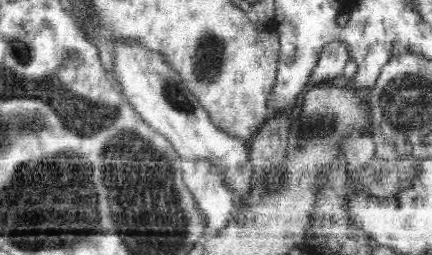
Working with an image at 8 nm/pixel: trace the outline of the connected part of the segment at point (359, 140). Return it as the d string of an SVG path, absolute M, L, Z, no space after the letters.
M355 133L351 137L343 137L341 139L341 148L343 148L348 163L348 169L352 170L350 175L355 175L355 171L365 169L376 152L376 144L371 134L360 135Z

